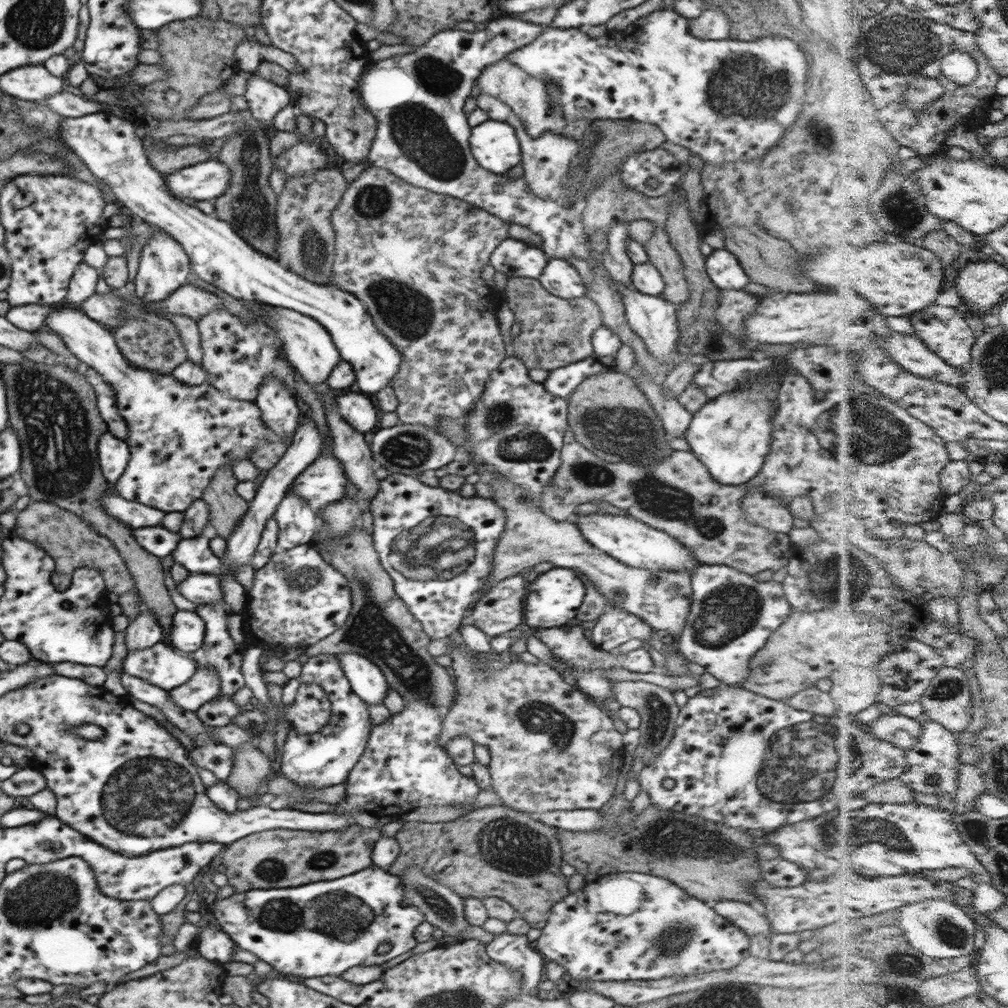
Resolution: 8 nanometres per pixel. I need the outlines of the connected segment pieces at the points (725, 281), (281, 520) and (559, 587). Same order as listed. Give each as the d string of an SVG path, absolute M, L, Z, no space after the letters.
M726 248L705 257L705 271L718 289L743 290L751 282L737 256Z
M287 491L274 516L279 527L277 539L279 551L312 542L318 526L315 514L308 502L304 502L298 493Z
M556 566L552 570L548 570L548 572L539 574L529 585L528 597L525 602L524 628L537 627L546 629L565 625L568 620L572 620L577 615L586 592L584 584L576 572L572 569L557 568Z

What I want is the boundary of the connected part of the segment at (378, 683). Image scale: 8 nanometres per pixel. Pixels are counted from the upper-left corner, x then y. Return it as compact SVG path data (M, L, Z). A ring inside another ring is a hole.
M340 653L336 658L340 661L352 690L364 702L368 705L383 702L389 692L389 684L374 663L356 653Z

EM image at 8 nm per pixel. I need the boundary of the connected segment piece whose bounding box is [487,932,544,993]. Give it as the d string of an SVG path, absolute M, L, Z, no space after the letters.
M507 932L496 935L494 939L487 945L487 953L500 964L509 967L512 972L517 970L521 974L522 989L524 993L528 993L534 988L537 988L538 983L541 981L542 972L544 972L544 958L540 953L529 947L528 937L526 935L514 935Z

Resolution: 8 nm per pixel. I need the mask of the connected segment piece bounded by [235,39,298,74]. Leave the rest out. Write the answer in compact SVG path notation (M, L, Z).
M243 39L235 49L235 60L238 60L240 70L250 74L256 72L256 68L262 61L278 64L288 72L296 72L298 70L296 59L292 55L278 48L266 46L266 44L258 40Z

